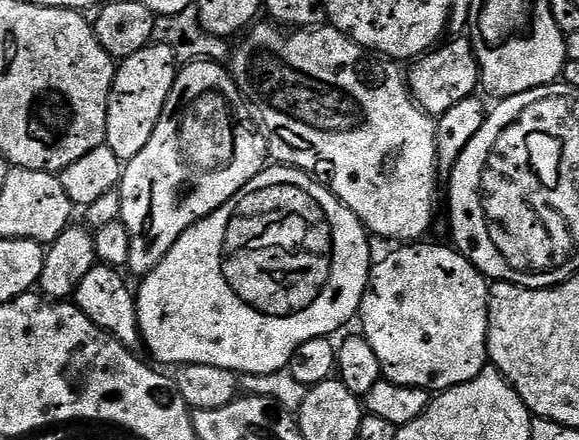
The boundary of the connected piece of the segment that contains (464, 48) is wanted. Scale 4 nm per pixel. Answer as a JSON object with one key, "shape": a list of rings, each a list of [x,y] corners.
{"shape":[[[455,36],[450,40],[452,42],[444,41],[438,48],[422,55],[412,65],[416,66],[412,68],[411,74],[409,70],[406,75],[412,98],[426,114],[432,116],[449,112],[453,104],[461,104],[461,100],[472,97],[481,86],[479,61],[472,39],[467,36]]]}

